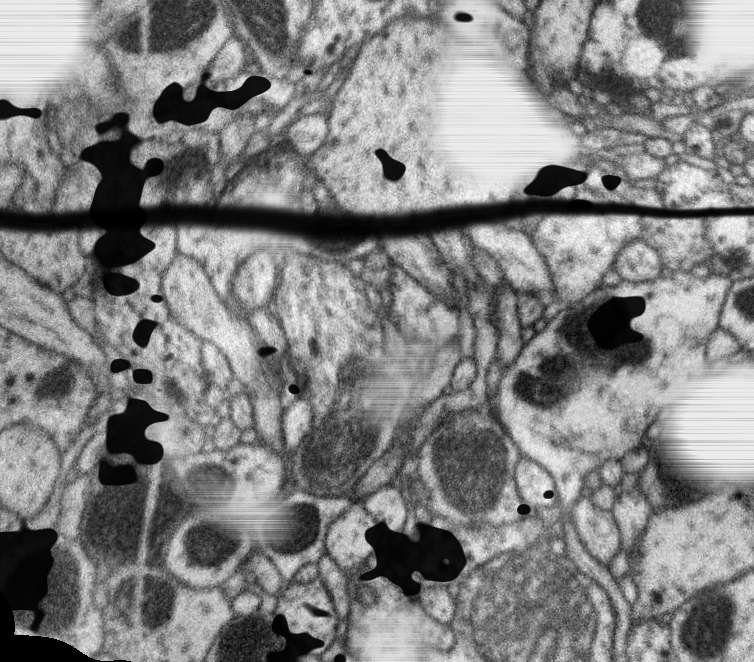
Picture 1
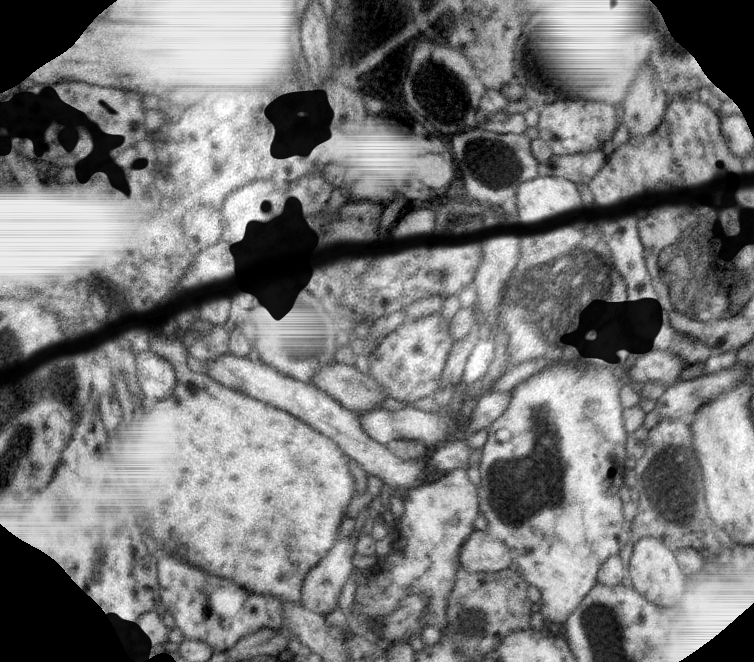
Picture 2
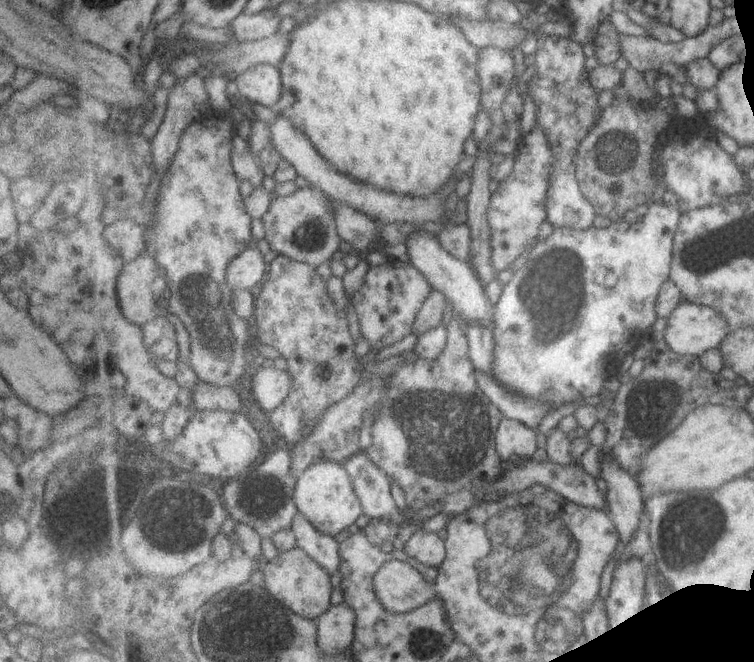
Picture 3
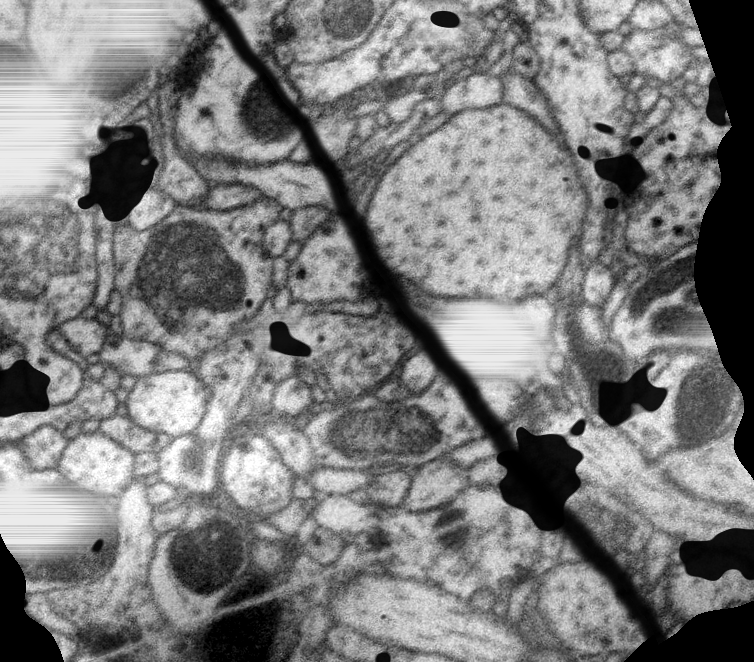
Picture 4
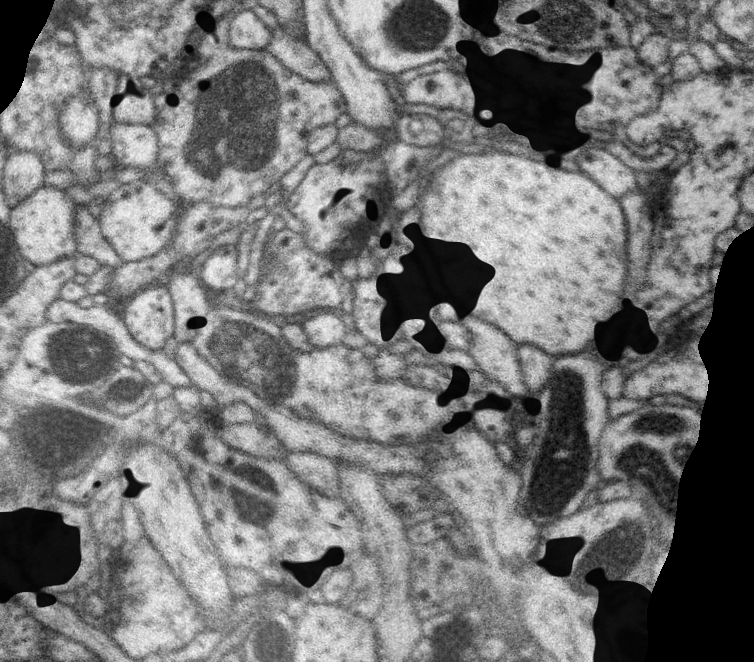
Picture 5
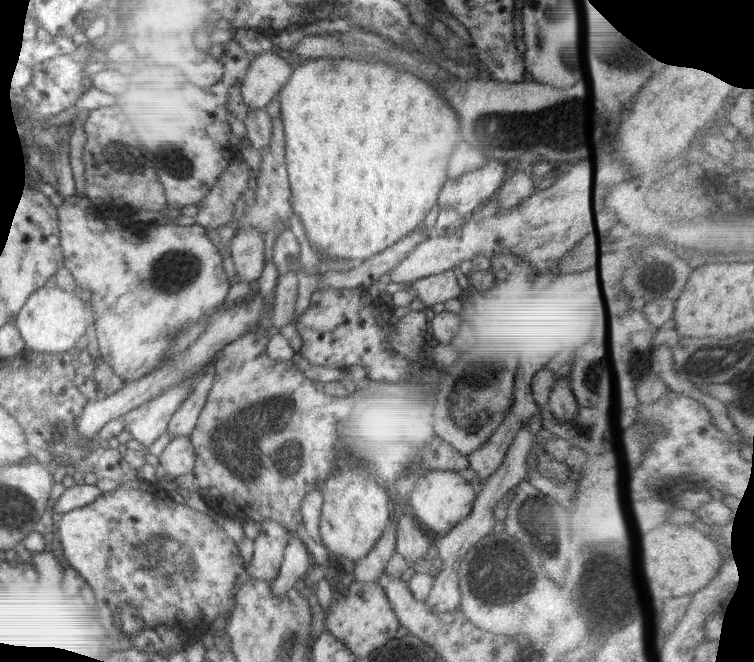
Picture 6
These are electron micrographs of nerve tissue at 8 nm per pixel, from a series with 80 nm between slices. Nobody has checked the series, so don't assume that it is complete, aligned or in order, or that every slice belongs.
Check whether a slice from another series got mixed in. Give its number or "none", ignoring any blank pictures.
none

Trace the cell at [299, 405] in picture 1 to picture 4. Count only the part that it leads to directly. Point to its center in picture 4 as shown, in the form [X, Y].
[291, 397]

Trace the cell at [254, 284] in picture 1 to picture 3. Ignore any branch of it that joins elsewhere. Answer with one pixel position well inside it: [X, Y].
[249, 268]

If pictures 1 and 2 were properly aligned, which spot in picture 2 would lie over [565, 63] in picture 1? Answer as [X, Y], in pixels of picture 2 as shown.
[271, 658]

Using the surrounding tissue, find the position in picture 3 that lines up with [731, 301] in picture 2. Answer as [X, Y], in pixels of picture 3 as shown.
[567, 549]

